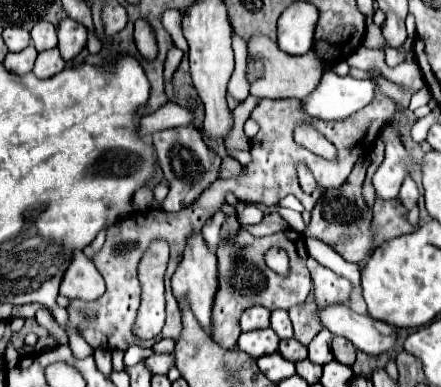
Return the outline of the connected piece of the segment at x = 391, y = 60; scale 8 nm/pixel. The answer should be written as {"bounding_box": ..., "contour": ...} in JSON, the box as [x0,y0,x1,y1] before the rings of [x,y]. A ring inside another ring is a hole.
{"bounding_box":[385,47,407,68],"contour":[[[402,47],[399,49],[387,48],[385,50],[385,62],[389,67],[393,68],[403,62],[407,53]]]}

